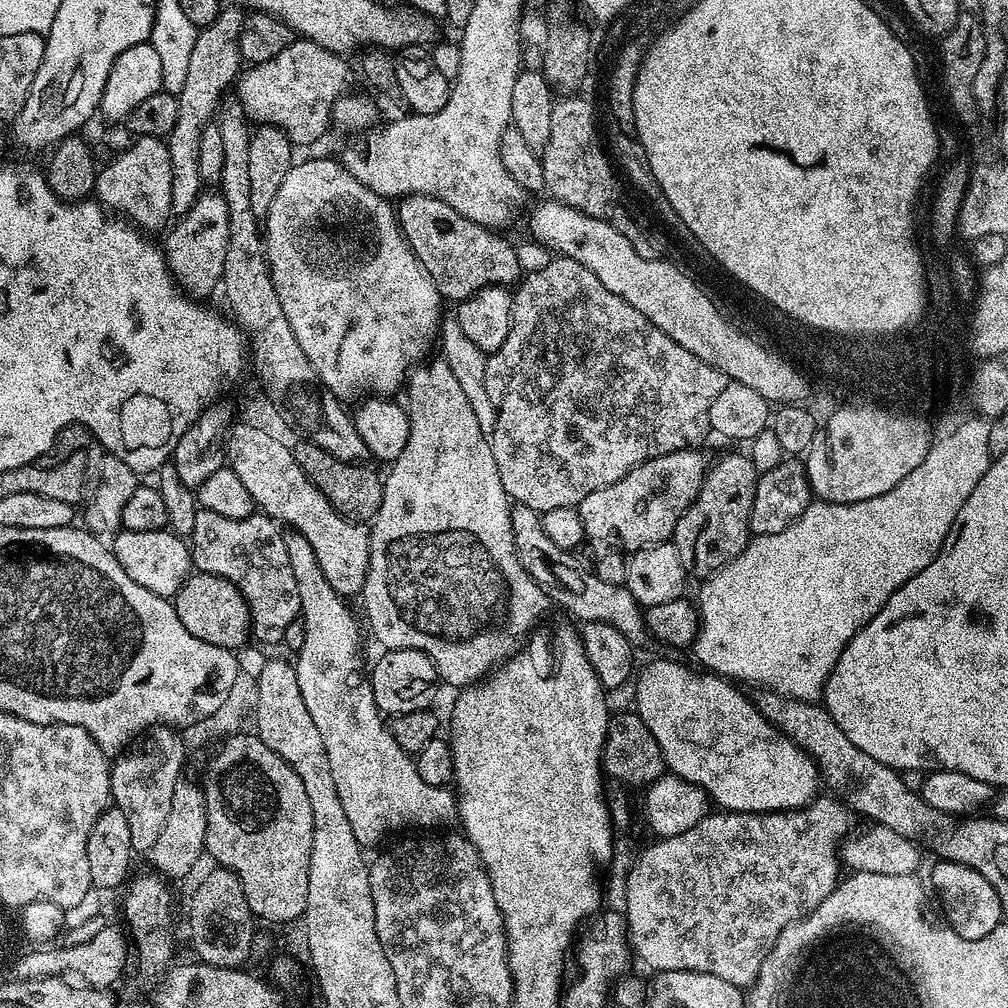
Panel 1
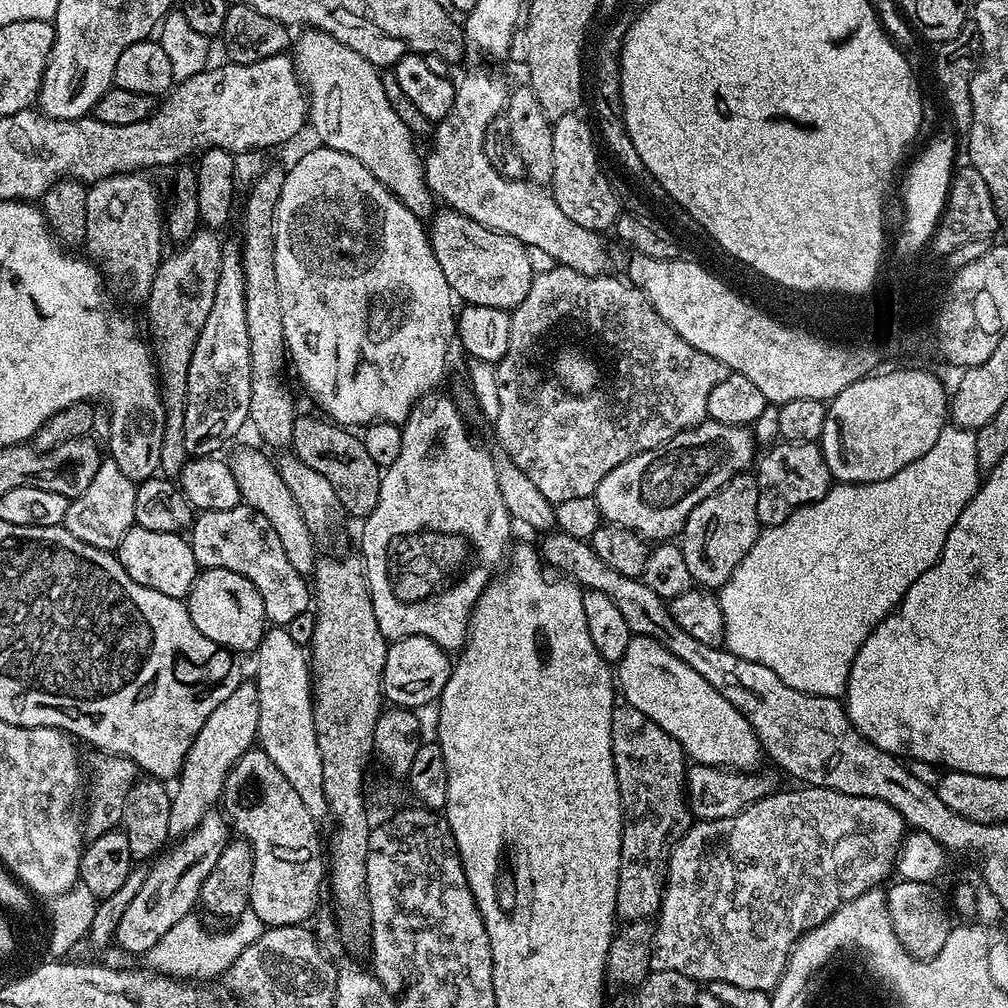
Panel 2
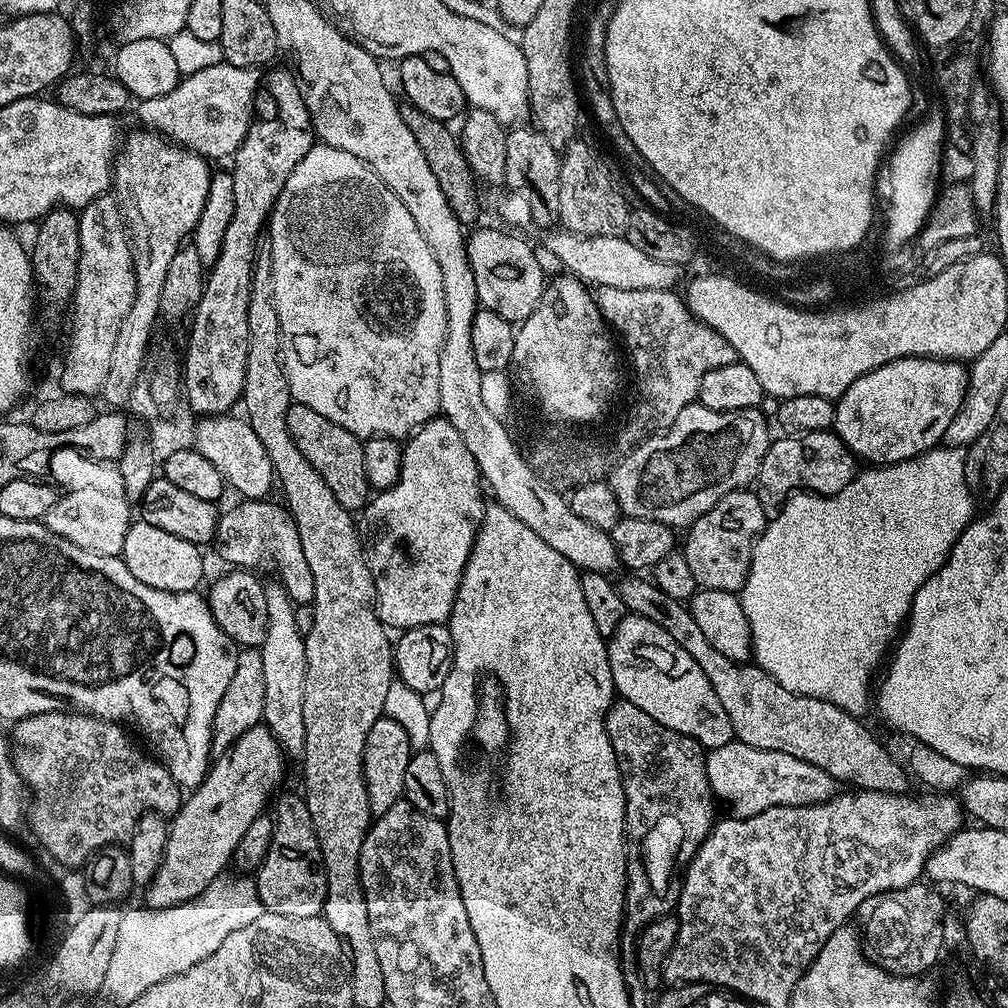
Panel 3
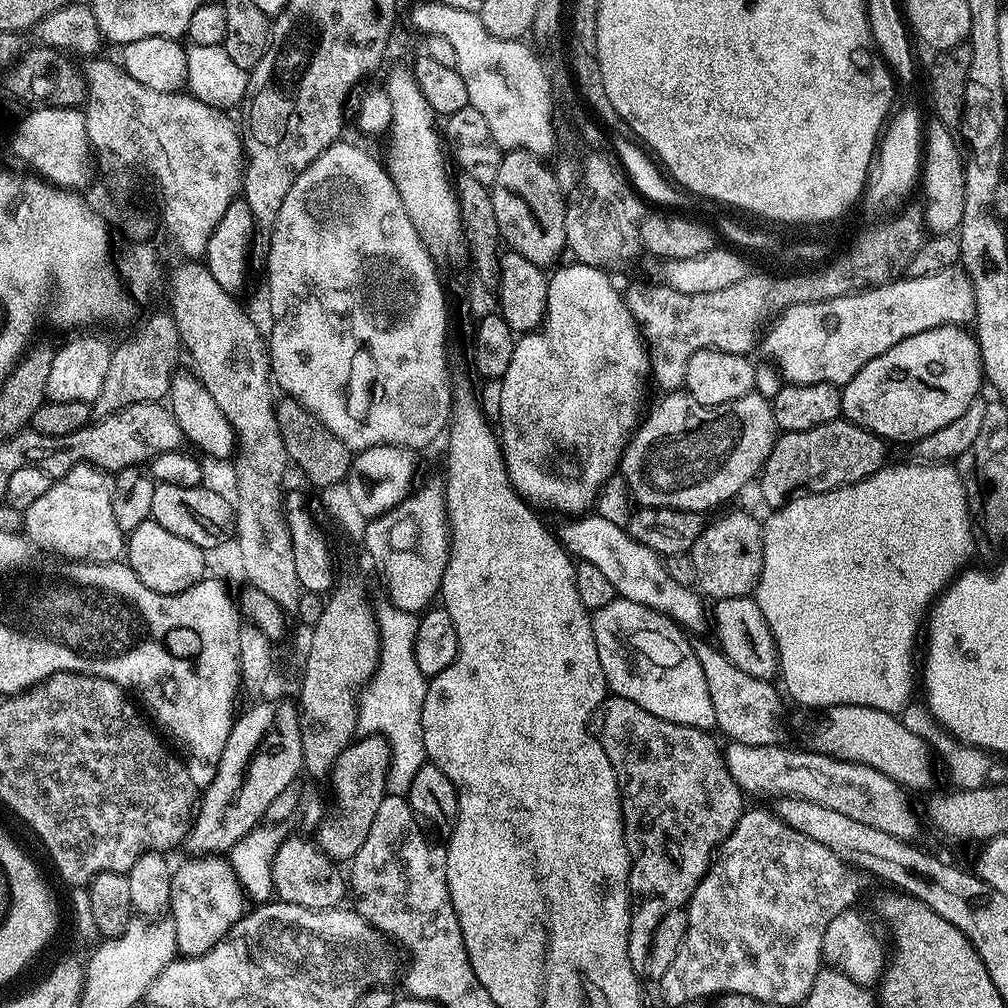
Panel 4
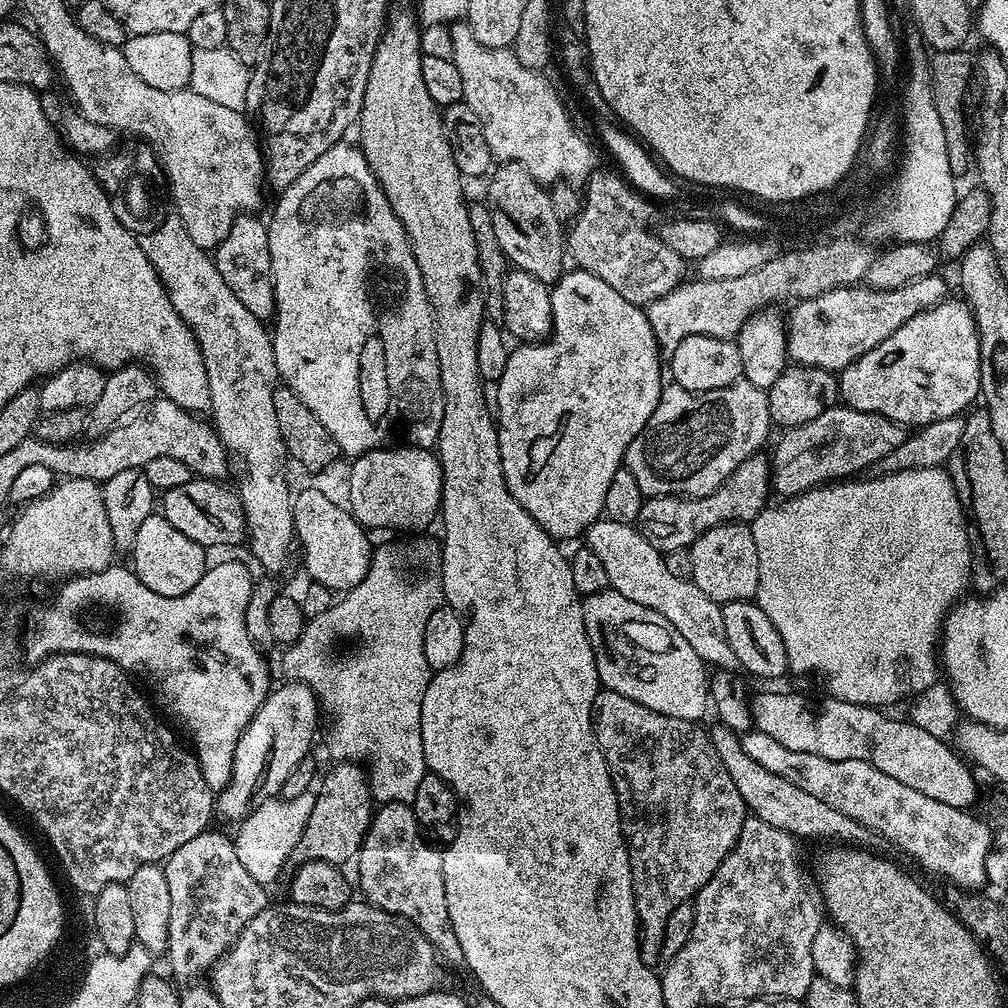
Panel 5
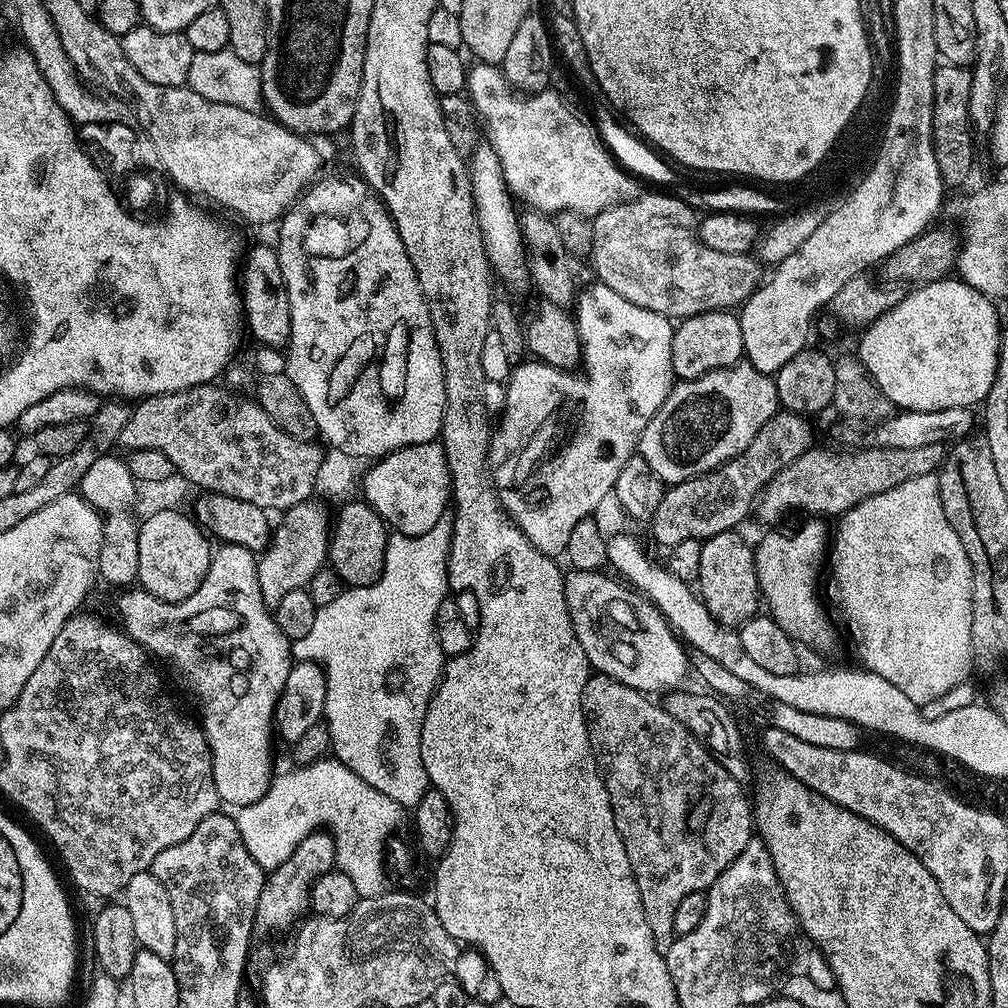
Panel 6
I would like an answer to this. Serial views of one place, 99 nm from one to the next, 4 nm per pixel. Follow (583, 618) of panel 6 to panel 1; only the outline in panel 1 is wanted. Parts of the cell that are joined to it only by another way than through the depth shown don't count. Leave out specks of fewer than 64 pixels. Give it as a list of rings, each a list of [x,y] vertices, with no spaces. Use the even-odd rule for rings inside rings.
[[[656,660],[653,664],[646,665],[641,672],[639,669],[638,675],[634,680],[634,685],[636,684],[636,705],[634,705],[634,711],[637,716],[642,718],[642,722],[646,722],[650,734],[654,734],[654,742],[658,742],[658,746],[662,750],[665,769],[671,775],[680,776],[686,782],[690,782],[694,786],[701,788],[707,794],[709,801],[717,809],[725,812],[789,812],[795,808],[804,808],[806,805],[811,804],[813,800],[817,799],[818,792],[816,792],[816,787],[821,787],[822,781],[820,772],[817,770],[816,764],[809,758],[808,753],[803,752],[785,732],[775,728],[756,709],[755,703],[751,699],[747,700],[736,689],[739,687],[733,681],[715,674],[701,674],[695,667],[692,668],[687,668],[686,665],[679,664],[676,660]]]

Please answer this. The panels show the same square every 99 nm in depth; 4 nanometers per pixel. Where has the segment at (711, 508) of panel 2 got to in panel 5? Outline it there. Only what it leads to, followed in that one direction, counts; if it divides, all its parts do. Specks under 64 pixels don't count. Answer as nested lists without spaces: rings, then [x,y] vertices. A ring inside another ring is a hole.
[[[723,524],[706,530],[702,538],[692,544],[692,581],[703,593],[721,606],[739,600],[752,600],[758,590],[758,546],[754,546],[754,534],[748,524]]]

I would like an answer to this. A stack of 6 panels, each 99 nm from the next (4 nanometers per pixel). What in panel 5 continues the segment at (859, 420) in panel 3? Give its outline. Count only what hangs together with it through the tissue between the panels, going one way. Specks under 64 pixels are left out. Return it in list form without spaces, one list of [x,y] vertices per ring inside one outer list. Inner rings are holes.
[[[952,299],[914,314],[890,338],[839,373],[840,396],[848,399],[847,407],[882,414],[901,426],[923,426],[967,413],[977,403],[981,395],[978,330],[967,303]]]

